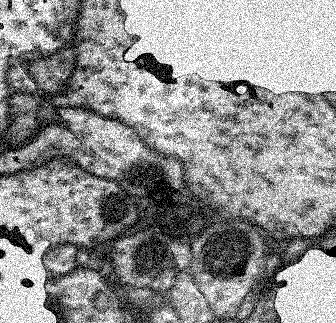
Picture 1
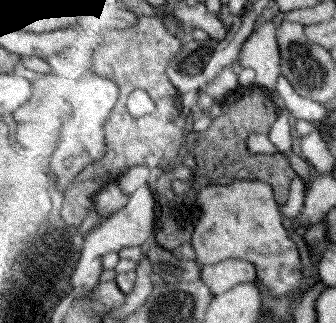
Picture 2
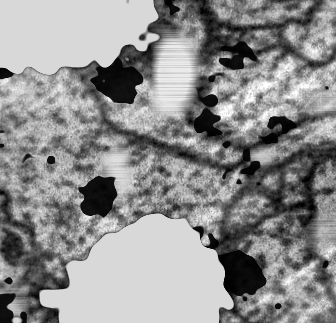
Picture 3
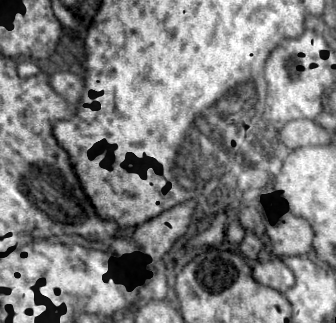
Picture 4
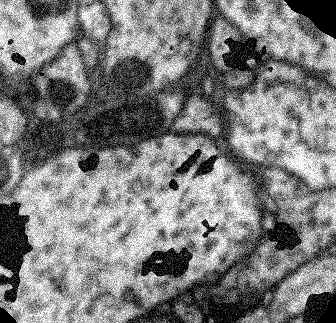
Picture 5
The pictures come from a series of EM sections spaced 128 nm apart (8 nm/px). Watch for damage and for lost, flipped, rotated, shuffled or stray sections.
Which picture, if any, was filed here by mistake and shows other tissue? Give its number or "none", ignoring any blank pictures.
2

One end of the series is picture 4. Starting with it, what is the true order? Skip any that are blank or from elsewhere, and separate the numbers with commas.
4, 5, 1, 3

